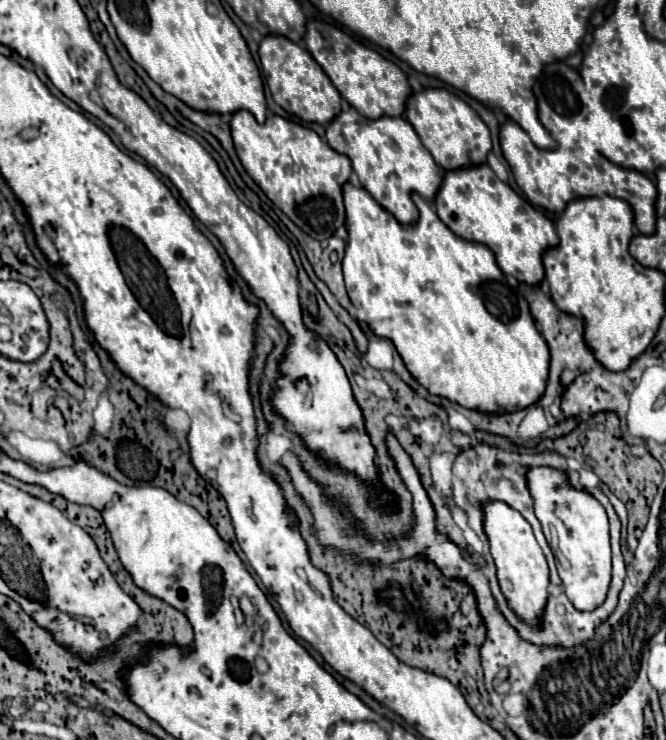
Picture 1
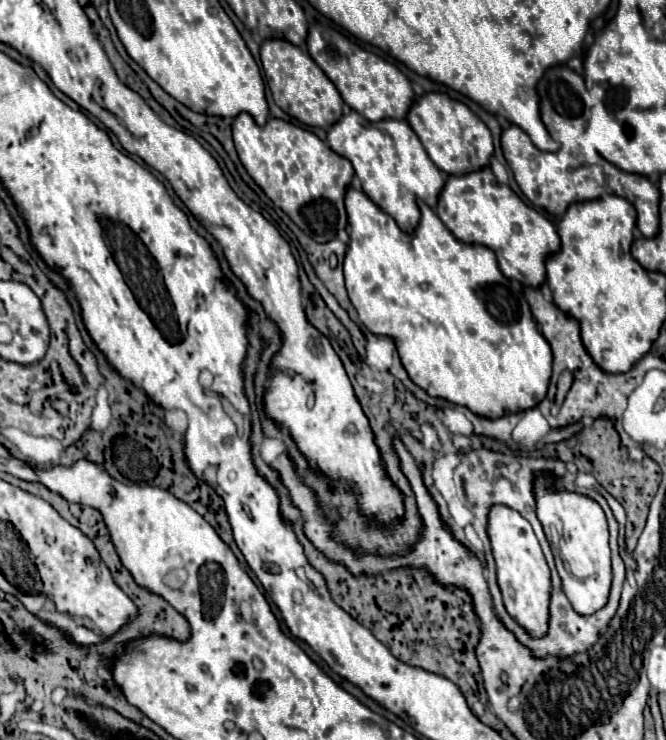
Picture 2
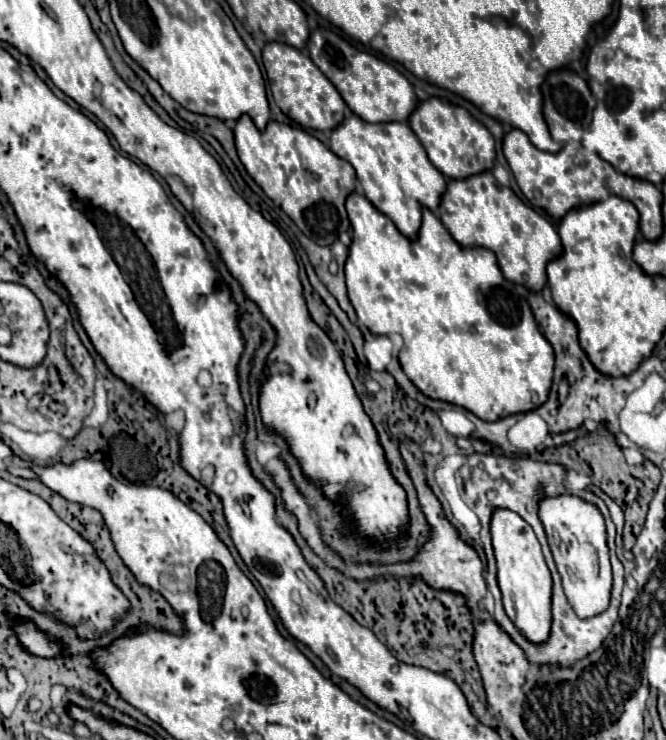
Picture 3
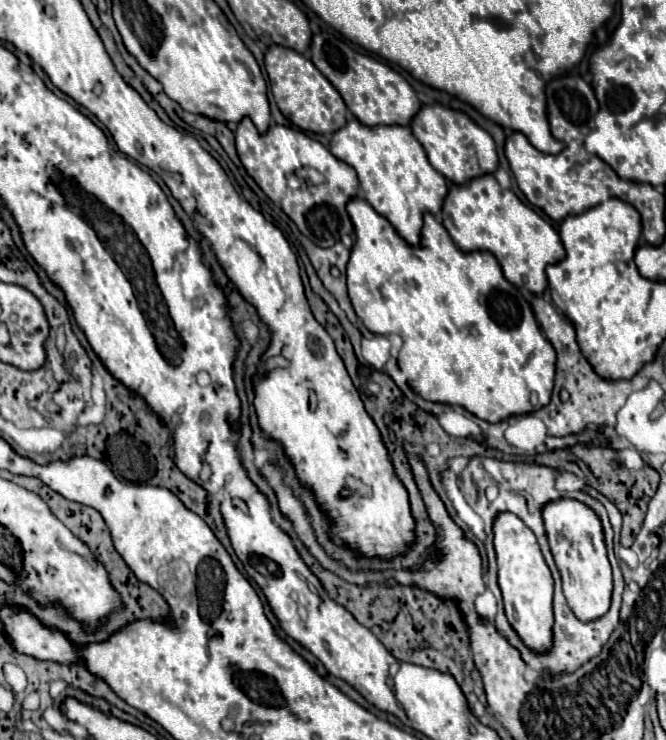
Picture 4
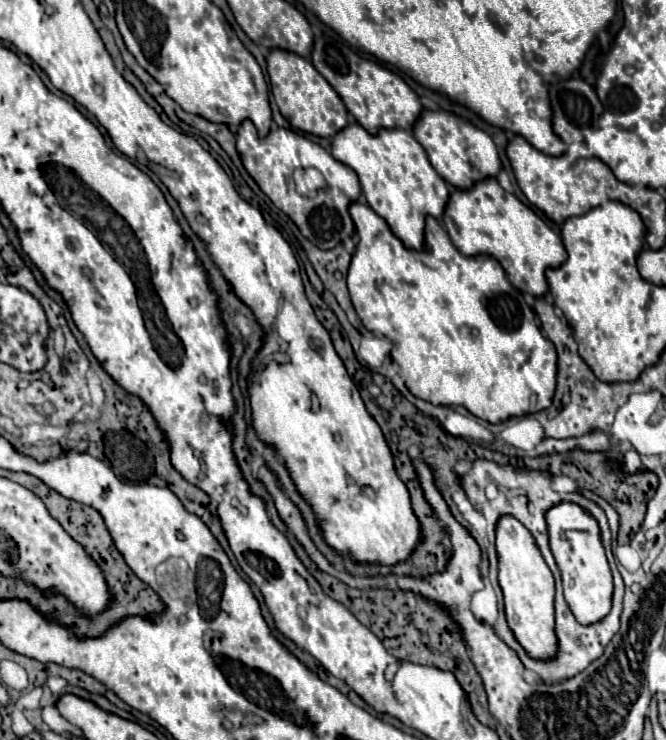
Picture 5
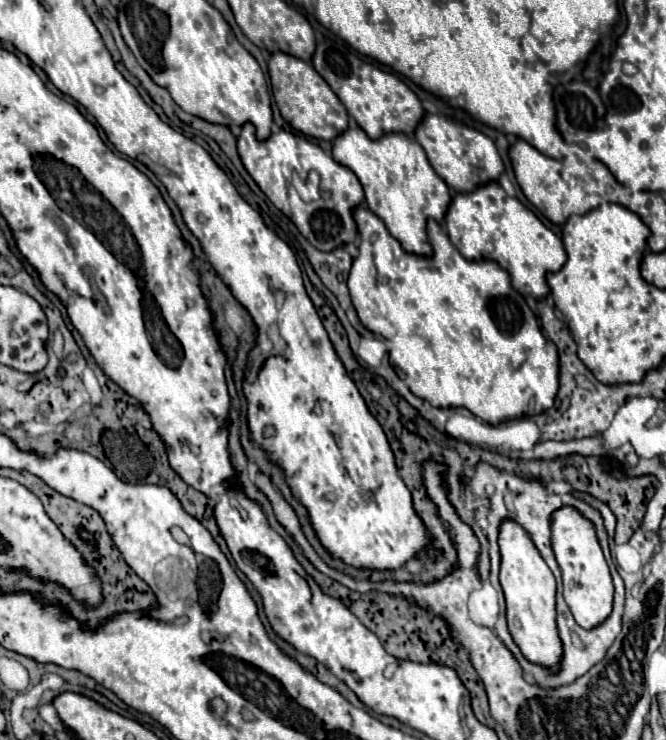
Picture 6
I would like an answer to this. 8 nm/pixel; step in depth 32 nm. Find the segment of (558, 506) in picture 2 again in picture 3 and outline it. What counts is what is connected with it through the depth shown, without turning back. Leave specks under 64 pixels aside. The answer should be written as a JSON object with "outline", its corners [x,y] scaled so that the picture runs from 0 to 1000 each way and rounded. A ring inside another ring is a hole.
{"outline":[[[859,668],[817,670],[808,678],[808,697],[817,708],[847,803],[871,835],[886,835],[913,822],[919,795],[919,768],[910,735],[907,697],[895,681]]]}

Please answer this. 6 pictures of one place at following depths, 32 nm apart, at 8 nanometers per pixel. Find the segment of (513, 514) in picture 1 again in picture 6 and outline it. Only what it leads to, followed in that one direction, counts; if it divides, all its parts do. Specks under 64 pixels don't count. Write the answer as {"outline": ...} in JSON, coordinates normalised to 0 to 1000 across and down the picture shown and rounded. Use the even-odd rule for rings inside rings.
{"outline":[[[757,703],[748,719],[751,789],[760,805],[763,851],[796,895],[835,903],[844,889],[844,868],[835,851],[835,789],[826,768],[799,735],[793,719],[775,703]]]}

